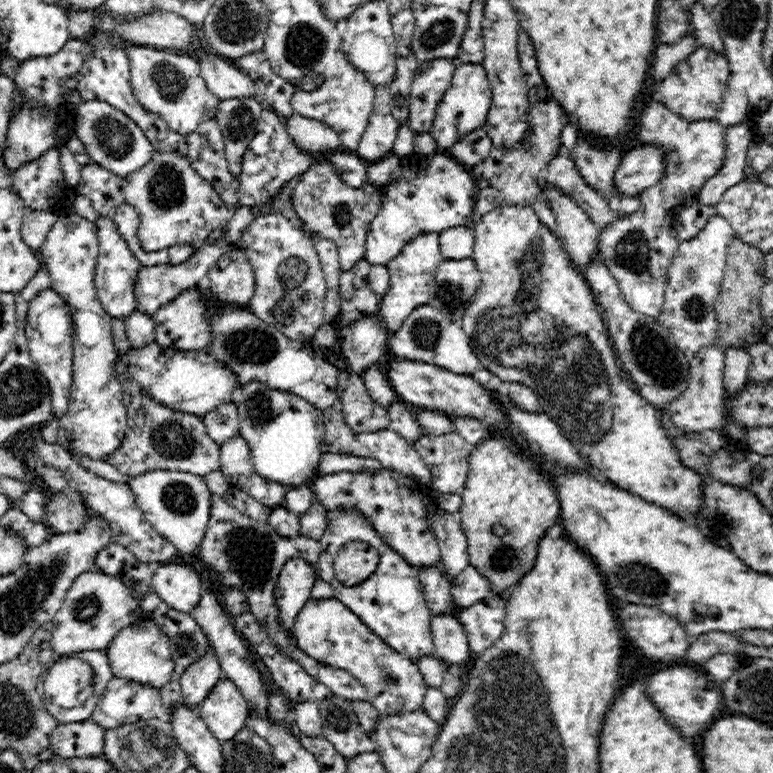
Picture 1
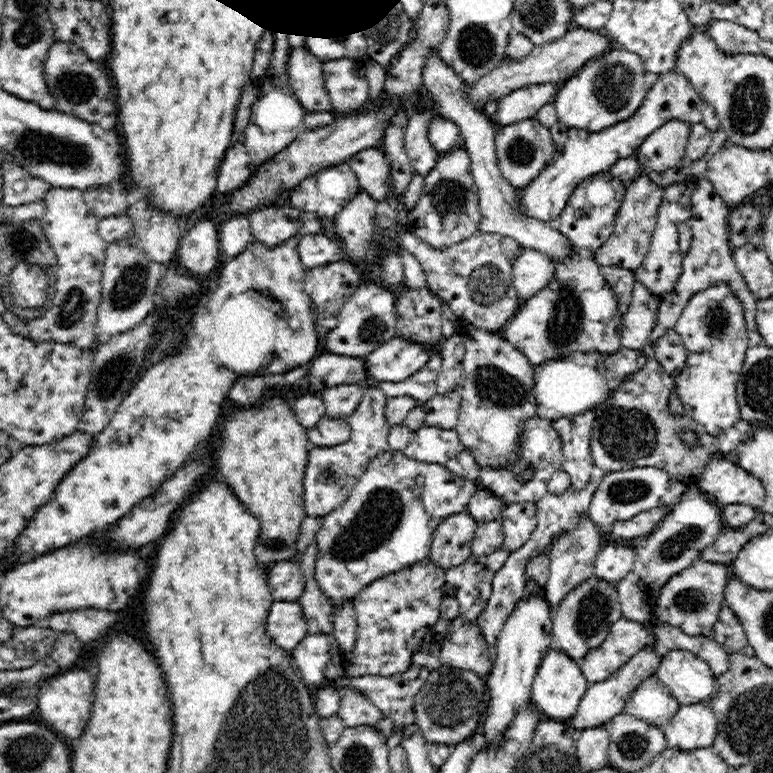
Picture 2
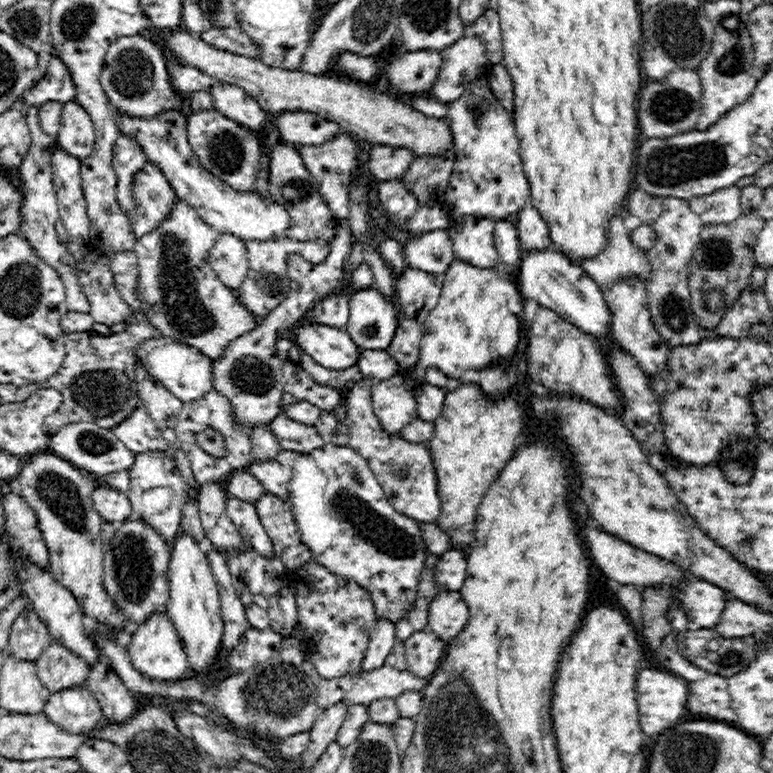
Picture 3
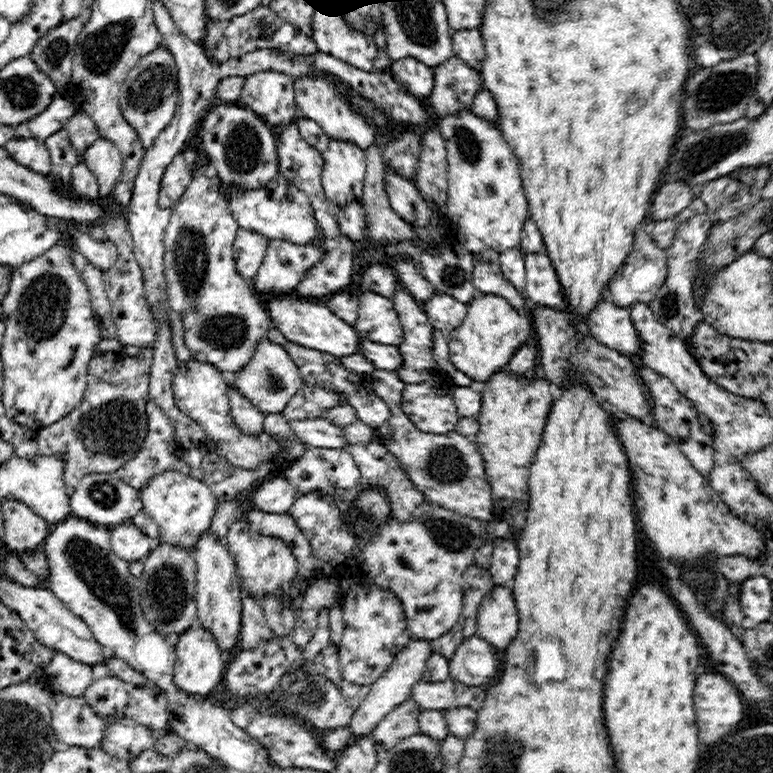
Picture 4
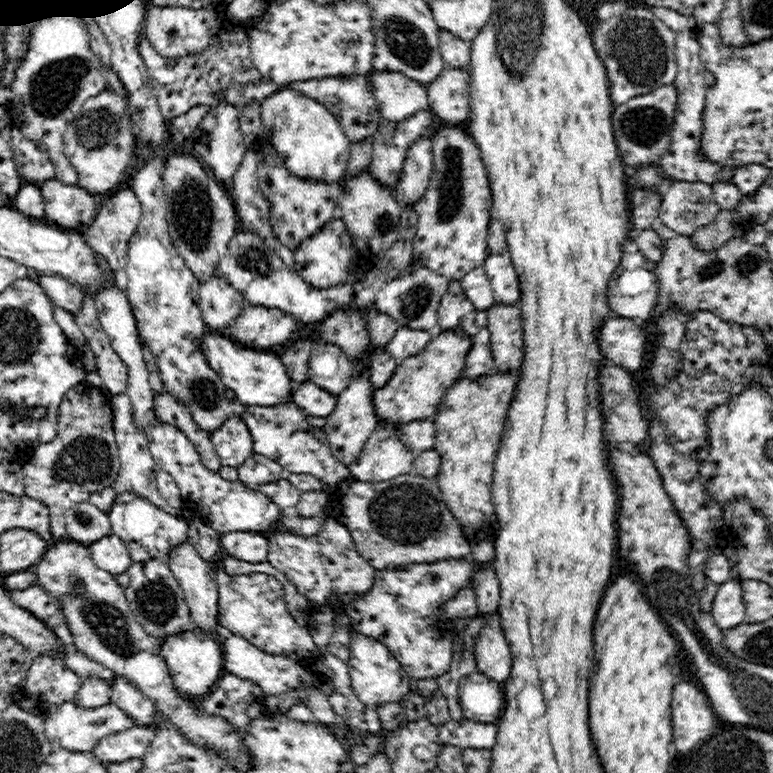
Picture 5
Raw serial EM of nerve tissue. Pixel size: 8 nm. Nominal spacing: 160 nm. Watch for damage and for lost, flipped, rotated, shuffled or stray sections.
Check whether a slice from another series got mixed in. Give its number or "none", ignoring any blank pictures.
none

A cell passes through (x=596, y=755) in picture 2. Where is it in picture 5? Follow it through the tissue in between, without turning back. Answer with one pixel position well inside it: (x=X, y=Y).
(x=125, y=695)

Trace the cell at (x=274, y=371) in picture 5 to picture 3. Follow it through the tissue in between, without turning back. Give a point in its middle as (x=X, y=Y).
(x=330, y=347)

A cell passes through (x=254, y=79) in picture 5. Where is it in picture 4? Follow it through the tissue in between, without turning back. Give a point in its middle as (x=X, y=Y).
(x=261, y=29)

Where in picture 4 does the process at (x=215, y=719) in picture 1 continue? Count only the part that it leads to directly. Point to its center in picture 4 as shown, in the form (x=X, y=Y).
(x=199, y=667)

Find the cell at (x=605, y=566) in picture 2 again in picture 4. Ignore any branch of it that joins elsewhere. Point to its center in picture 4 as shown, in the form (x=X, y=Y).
(x=127, y=541)

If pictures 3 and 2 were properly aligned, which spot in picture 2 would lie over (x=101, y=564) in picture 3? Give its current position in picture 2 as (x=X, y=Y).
(x=626, y=607)

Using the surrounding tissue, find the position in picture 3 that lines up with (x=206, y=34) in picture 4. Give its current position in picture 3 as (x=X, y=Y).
(x=180, y=37)

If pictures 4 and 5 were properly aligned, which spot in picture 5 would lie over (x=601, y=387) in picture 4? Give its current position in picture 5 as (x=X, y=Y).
(x=580, y=396)

